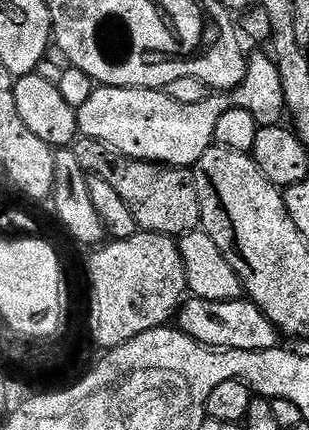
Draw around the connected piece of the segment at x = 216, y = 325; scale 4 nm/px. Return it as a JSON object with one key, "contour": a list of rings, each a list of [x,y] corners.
{"contour":[[[195,297],[185,298],[178,312],[179,330],[191,339],[213,349],[226,351],[269,351],[278,346],[278,332],[273,323],[247,298],[230,301],[206,301]]]}

